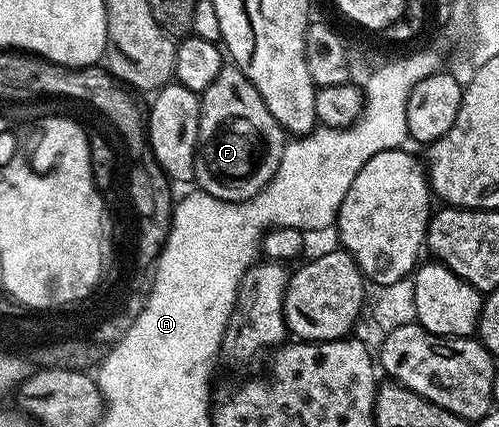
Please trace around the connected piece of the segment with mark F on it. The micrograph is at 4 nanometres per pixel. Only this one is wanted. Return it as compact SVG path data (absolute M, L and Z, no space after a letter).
M233 63L223 64L222 70L200 94L202 110L198 128L198 153L194 157L194 181L203 193L225 201L247 201L255 197L276 175L282 162L288 134L264 103L260 91Z

